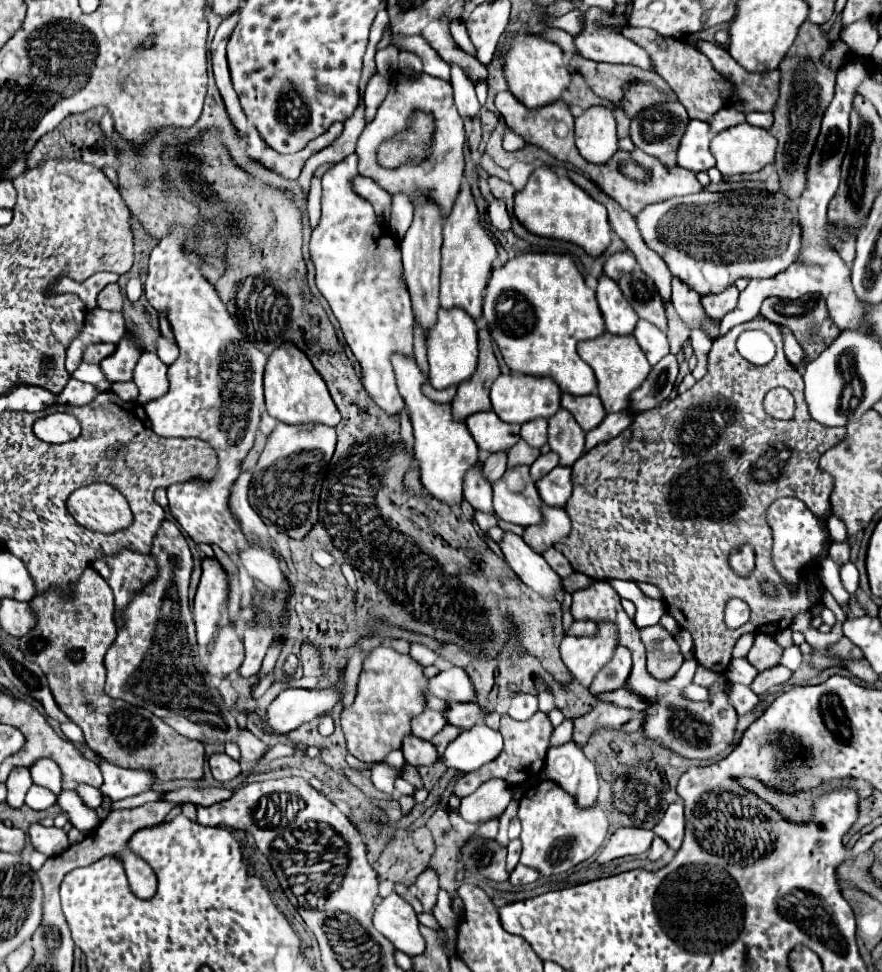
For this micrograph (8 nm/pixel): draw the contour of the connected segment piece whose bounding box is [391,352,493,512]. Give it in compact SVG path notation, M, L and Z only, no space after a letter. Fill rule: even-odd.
M395 352L391 356L391 364L397 376L399 392L409 410L409 420L411 420L413 436L415 436L415 458L421 468L421 482L425 490L437 500L445 500L447 504L459 504L465 498L475 510L491 512L491 498L493 498L491 482L481 472L479 448L473 436L469 434L465 422L453 418L451 404L437 404L423 394L423 384L427 382L427 376L421 372L415 358ZM463 474L465 474L465 482L463 482Z

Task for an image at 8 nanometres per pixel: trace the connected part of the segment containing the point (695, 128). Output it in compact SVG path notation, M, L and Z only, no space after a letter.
M689 120L687 130L677 148L677 164L691 170L701 172L715 166L715 158L709 152L709 142L713 134L707 122Z

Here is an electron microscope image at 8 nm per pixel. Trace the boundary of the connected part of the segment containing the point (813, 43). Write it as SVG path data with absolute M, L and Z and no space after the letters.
M803 22L793 46L789 48L787 56L779 64L781 84L779 84L779 98L773 108L775 114L773 136L779 140L775 166L781 180L781 190L791 200L797 200L805 188L805 164L809 162L813 144L817 140L821 116L835 92L837 70L823 64L823 54L831 48L831 44L833 40L825 38L819 26L811 22Z

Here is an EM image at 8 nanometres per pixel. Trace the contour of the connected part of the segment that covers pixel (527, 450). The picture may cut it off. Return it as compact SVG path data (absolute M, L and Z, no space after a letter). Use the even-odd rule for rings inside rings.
M519 440L519 442L509 450L509 462L507 462L507 466L509 466L509 468L513 468L513 466L517 466L517 464L527 464L527 466L531 466L531 464L537 460L539 454L541 454L541 452L539 452L537 448L529 446L525 440Z

